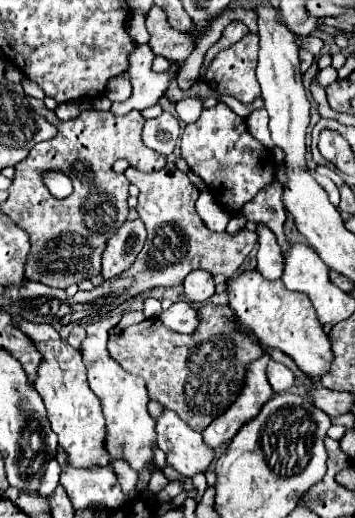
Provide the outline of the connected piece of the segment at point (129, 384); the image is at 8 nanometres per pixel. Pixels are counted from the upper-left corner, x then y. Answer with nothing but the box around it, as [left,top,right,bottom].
[80,314,168,494]

